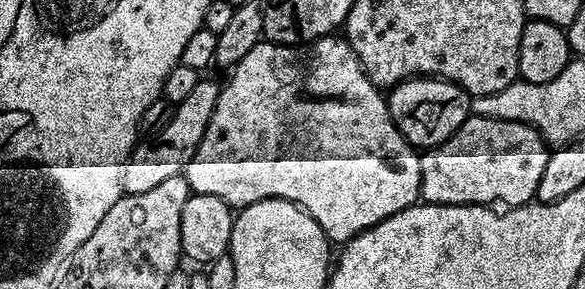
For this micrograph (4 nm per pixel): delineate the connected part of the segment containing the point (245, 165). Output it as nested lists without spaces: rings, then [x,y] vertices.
[[[346,37],[317,38],[301,46],[282,46],[279,42],[264,40],[257,43],[253,52],[249,52],[245,60],[237,63],[230,74],[231,79],[227,83],[225,81],[222,83],[217,108],[213,108],[213,120],[209,120],[209,128],[205,128],[205,136],[197,152],[189,160],[185,171],[187,185],[194,193],[221,196],[221,200],[225,200],[233,208],[242,208],[266,198],[283,198],[287,202],[296,202],[305,213],[313,216],[313,220],[317,220],[317,224],[321,224],[328,239],[335,244],[346,244],[350,238],[357,237],[362,230],[368,230],[381,220],[414,206],[420,201],[421,168],[416,147],[405,141],[402,132],[395,126],[387,107],[386,97],[375,98],[377,87],[371,83],[369,76],[361,68]]]

